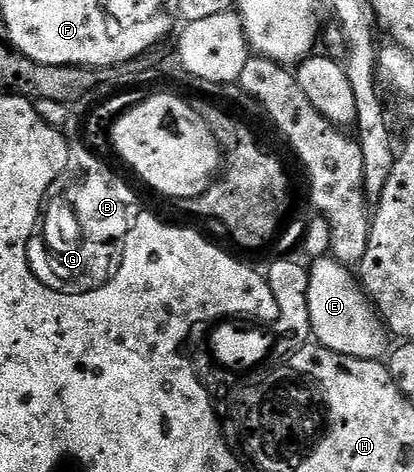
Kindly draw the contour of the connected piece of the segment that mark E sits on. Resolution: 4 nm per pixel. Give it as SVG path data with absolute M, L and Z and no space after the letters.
M333 256L321 257L313 265L309 267L305 289L310 317L309 333L314 334L313 341L344 356L381 359L388 350L388 331L351 267Z

